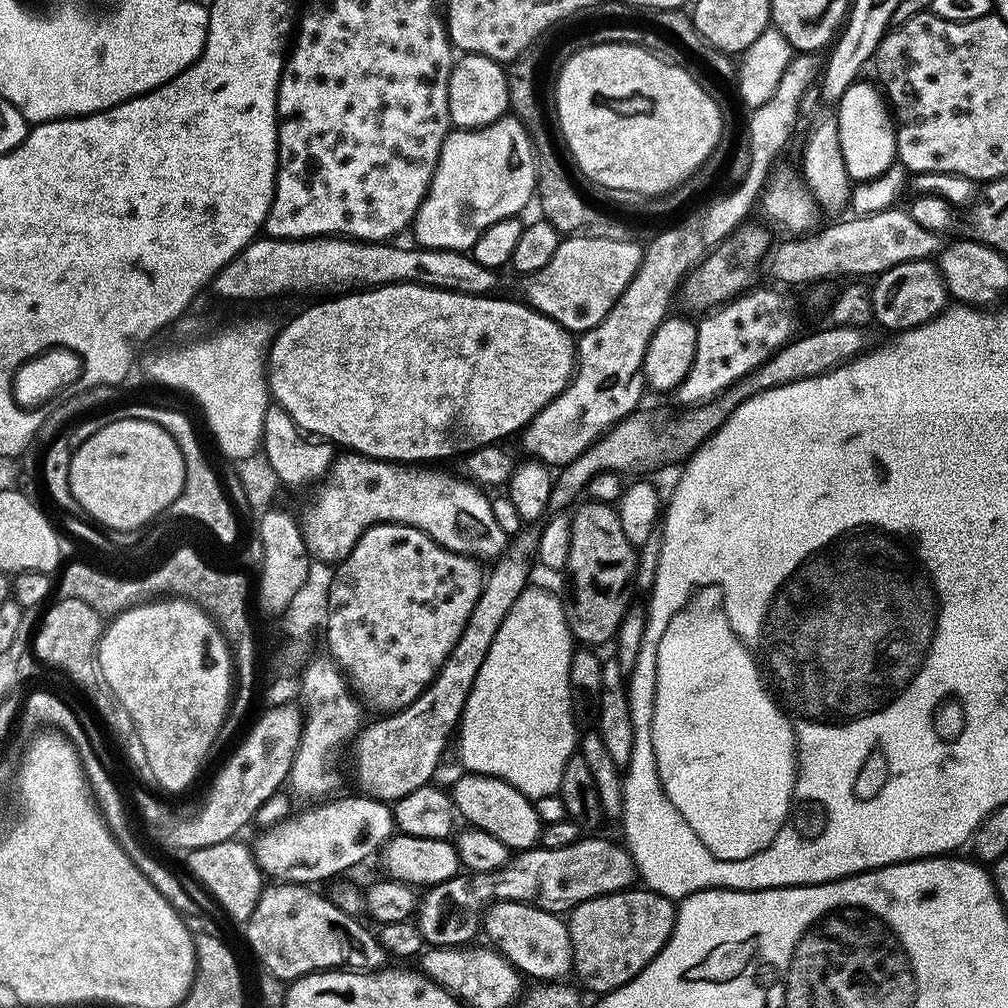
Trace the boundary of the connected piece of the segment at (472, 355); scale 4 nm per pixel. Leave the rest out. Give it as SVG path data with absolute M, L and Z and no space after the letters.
M385 284L357 292L360 292L357 296L340 294L337 300L316 304L306 309L301 316L294 317L284 329L280 328L272 341L267 365L271 395L275 403L300 427L300 431L323 438L351 453L405 466L424 466L427 460L448 460L451 456L471 454L479 448L491 448L515 432L516 435L523 433L543 408L553 404L568 389L576 375L578 344L573 333L566 332L562 324L555 324L527 303L492 300L496 298L491 295L464 296L461 292L444 292L440 288L427 288L422 284Z

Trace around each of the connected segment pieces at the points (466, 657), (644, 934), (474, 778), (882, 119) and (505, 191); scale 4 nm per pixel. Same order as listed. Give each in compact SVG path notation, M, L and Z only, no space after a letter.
M532 530L511 541L508 551L493 567L497 568L487 577L484 593L476 603L463 638L436 675L433 684L409 708L380 718L377 724L371 723L360 733L354 744L358 768L356 776L364 787L363 791L372 799L397 802L436 780L436 771L448 748L448 739L457 735L460 721L464 718L464 707L484 660L498 638L498 630L502 630L510 610L514 610L518 598L529 587L528 575L532 572L532 562L534 566L537 543L537 533L532 533Z
M629 890L594 898L573 908L567 921L573 940L575 975L592 992L607 994L626 986L668 945L676 929L677 905L656 892Z
M464 774L464 777L457 782L456 789L451 789L450 795L455 801L457 813L463 819L465 816L473 829L480 829L486 834L493 835L513 853L519 854L528 849L535 849L541 843L537 805L505 780L493 776Z
M857 82L846 90L840 110L840 132L846 170L852 182L878 180L897 163L896 130L890 105L875 83Z
M505 118L485 128L456 130L442 146L438 170L430 186L428 196L416 215L415 243L434 252L471 253L476 239L490 226L503 220L519 217L527 209L528 203L538 192L538 161L532 140L523 122L515 118Z

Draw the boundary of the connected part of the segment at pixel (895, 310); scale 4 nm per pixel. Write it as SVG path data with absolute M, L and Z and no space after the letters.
M915 260L892 267L877 277L871 291L875 323L892 331L892 334L908 332L937 320L950 304L944 276L932 260Z

